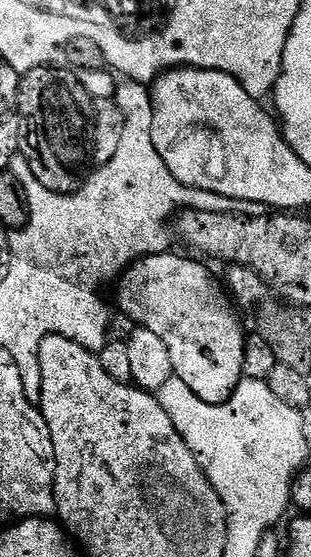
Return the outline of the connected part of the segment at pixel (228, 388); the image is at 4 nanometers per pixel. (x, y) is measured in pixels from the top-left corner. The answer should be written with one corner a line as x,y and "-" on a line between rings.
167,251
135,261
117,282
118,305
134,320
135,326
152,331
164,342
164,347
168,347
175,377
184,379
184,383
188,383
188,387
192,387
192,391
204,399
204,403
219,405
238,392
238,385
244,379
244,343
248,333
242,330
242,321
237,313
239,310
228,296
223,282
219,278
217,281
201,265
201,260
190,257
177,257
174,251

